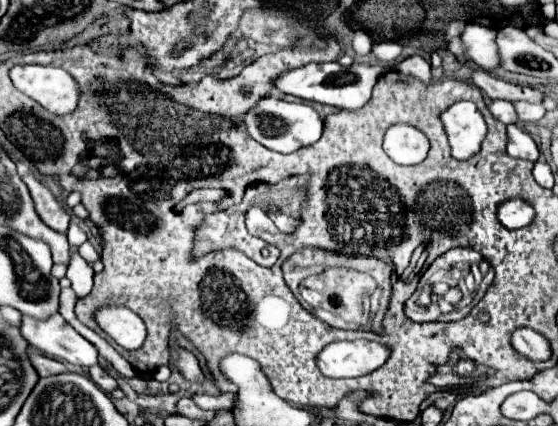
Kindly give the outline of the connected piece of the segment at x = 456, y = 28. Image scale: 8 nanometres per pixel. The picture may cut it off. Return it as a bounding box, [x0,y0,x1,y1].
[444,21,466,49]

